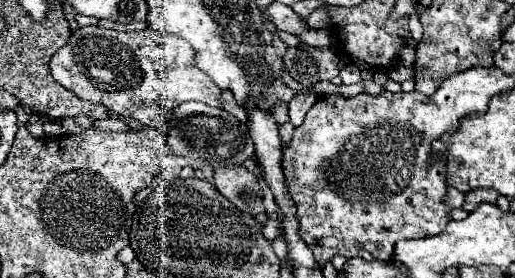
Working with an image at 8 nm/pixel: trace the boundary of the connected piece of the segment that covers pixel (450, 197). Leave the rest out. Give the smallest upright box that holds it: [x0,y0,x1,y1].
[444,187,464,209]

